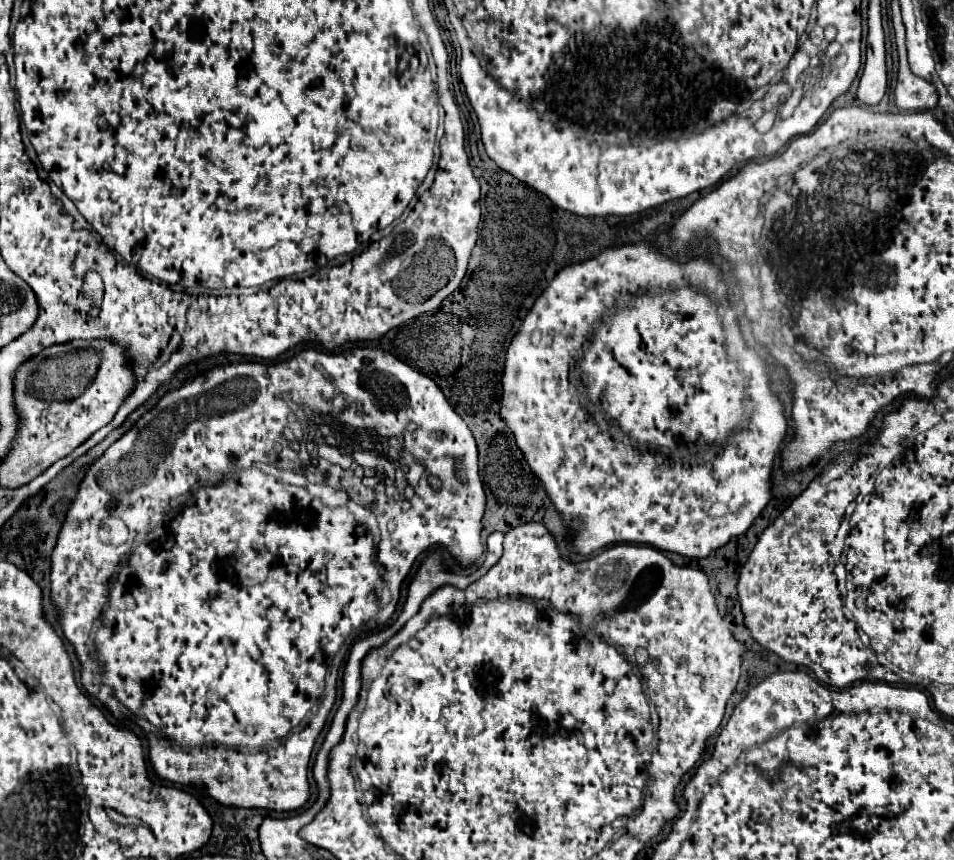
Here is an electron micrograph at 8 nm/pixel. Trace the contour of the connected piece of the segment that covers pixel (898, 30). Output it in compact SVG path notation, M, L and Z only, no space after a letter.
M901 11L893 13L895 43L899 51L899 73L895 87L895 105L903 111L931 111L937 107L937 93L931 83L911 75L905 51L905 25L901 21Z

